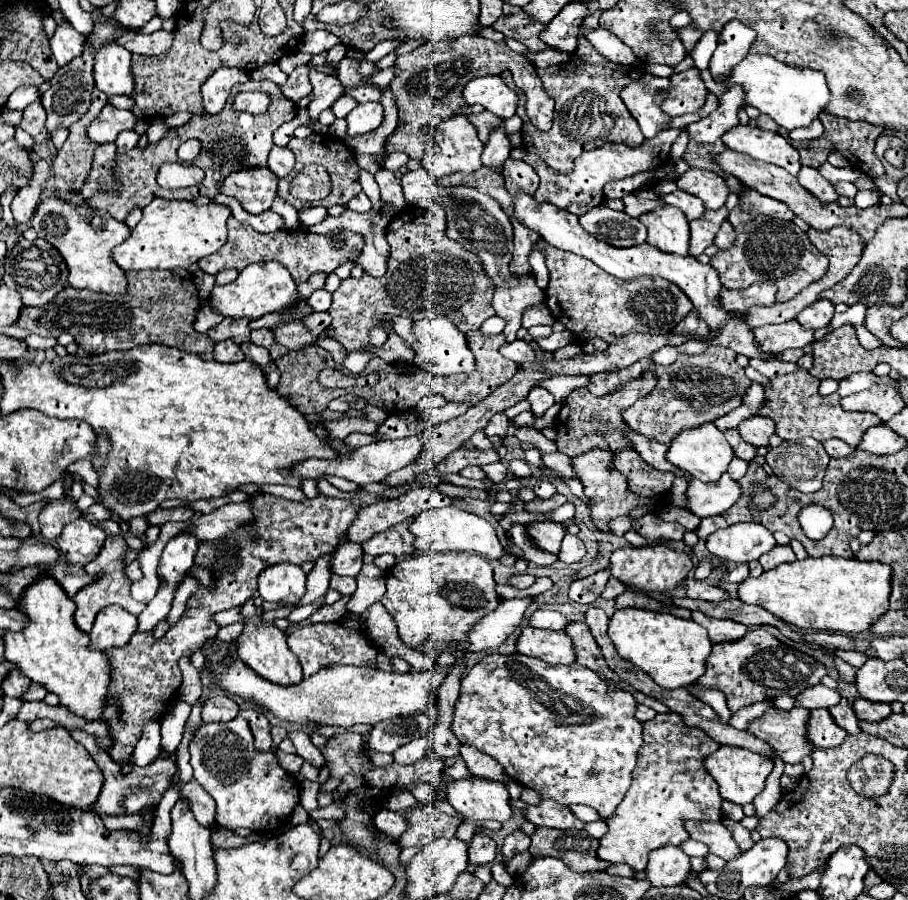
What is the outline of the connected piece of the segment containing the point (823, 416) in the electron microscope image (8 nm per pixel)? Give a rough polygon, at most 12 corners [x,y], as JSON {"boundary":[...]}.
{"boundary":[[805,369],[771,379],[759,415],[785,441],[851,447],[877,415],[845,411]]}

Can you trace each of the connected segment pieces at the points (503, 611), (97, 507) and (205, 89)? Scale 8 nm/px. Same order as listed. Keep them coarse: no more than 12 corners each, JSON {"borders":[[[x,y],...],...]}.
{"borders":[[[529,597],[501,601],[471,629],[465,651],[499,647],[521,623]],[[94,503],[82,511],[87,521],[110,519],[109,511]],[[219,69],[201,87],[205,111],[223,111],[231,87],[251,77],[243,69]]]}

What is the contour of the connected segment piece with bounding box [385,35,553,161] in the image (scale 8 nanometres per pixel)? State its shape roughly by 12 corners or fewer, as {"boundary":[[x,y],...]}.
{"boundary":[[481,35],[397,57],[401,125],[385,153],[423,161],[431,121],[463,109],[463,87],[515,67],[531,123],[553,99],[533,63]]}

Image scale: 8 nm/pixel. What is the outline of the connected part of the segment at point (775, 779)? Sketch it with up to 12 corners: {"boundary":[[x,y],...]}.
{"boundary":[[774,751],[765,791],[753,801],[755,815],[767,815],[781,799],[785,763]]}

